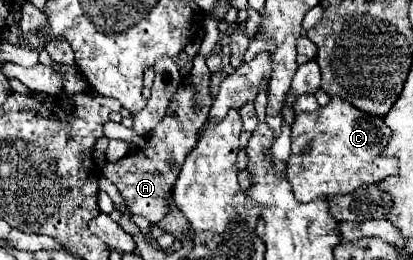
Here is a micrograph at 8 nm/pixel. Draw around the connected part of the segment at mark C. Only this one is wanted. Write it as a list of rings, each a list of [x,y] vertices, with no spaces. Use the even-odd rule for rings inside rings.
[[[333,97],[325,107],[313,113],[297,113],[291,133],[291,157],[287,159],[287,177],[293,185],[293,193],[301,203],[309,203],[315,197],[333,199],[337,193],[353,193],[357,187],[365,187],[375,181],[383,181],[397,169],[393,157],[383,157],[383,151],[391,139],[391,129],[385,125],[383,117],[369,115],[341,97]]]

